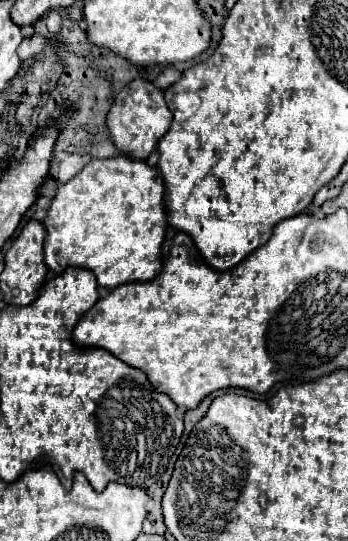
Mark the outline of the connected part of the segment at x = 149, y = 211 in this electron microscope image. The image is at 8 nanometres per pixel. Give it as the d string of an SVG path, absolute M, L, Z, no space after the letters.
M114 156L114 158L104 158L104 160L90 160L72 180L68 180L66 184L62 184L48 208L46 218L42 220L44 230L46 230L46 238L44 238L44 262L48 266L48 270L52 270L54 274L62 274L68 266L72 268L84 268L94 272L98 286L102 288L116 288L128 282L148 282L156 276L156 272L160 272L160 248L164 242L164 234L166 234L166 210L164 210L164 180L160 176L160 172L156 168L150 168L146 162L144 164L132 164L132 160L124 160L124 156Z

